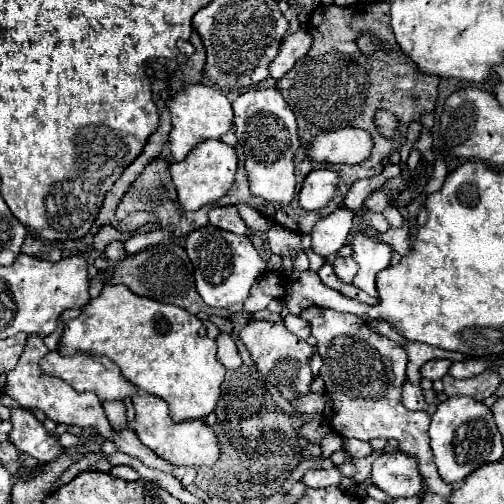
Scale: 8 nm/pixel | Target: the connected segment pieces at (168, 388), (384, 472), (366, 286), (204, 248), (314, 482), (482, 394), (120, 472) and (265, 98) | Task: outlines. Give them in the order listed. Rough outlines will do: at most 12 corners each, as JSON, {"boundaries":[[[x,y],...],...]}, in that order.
{"boundaries":[[[104,286],[60,354],[106,356],[174,422],[216,408],[226,368],[184,308]],[[400,450],[380,454],[370,480],[390,498],[422,488],[418,460]],[[362,232],[348,240],[360,270],[354,286],[378,298],[376,274],[390,266],[392,248]],[[190,232],[198,294],[212,308],[244,302],[266,262],[248,236]],[[338,468],[308,470],[302,476],[308,488],[338,486]],[[486,370],[474,378],[442,378],[446,396],[464,394],[486,400],[502,378]],[[114,466],[110,474],[128,482],[140,480],[132,466]],[[278,88],[232,106],[252,194],[290,204],[300,148]]]}

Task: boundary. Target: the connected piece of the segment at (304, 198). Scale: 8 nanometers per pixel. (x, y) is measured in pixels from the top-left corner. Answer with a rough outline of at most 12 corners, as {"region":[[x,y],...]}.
{"region":[[312,170],[300,206],[320,210],[336,196],[336,172]]}

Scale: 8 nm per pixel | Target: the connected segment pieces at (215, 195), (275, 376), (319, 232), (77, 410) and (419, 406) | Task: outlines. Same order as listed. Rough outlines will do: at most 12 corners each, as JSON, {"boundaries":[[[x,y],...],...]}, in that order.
{"boundaries":[[[206,140],[170,166],[184,210],[234,184],[236,150]],[[284,322],[240,330],[258,372],[286,400],[308,394],[314,348]],[[339,207],[312,230],[312,250],[326,262],[345,245],[354,213]],[[28,336],[4,392],[58,424],[112,426],[92,392],[40,372],[49,350]],[[404,384],[402,402],[408,410],[426,410],[422,388]]]}

